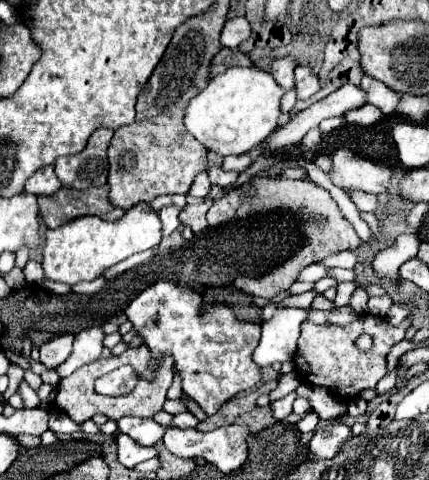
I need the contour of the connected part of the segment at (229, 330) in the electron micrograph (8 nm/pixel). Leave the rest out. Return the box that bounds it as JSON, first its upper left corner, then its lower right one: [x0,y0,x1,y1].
[125,281,261,415]

